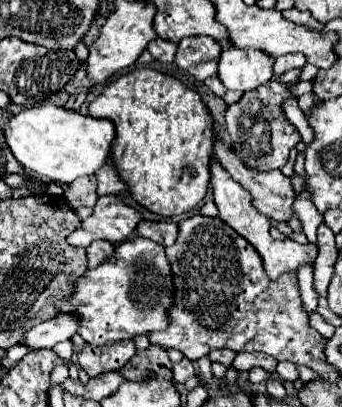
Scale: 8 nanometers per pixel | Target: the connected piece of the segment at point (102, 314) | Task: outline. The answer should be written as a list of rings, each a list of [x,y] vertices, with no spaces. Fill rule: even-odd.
[[[132,235],[118,243],[110,259],[96,269],[88,269],[74,283],[68,303],[58,307],[58,313],[72,313],[80,319],[78,333],[90,345],[102,345],[108,341],[132,339],[134,335],[148,335],[168,323],[168,307],[172,307],[172,275],[166,263],[164,247]]]

